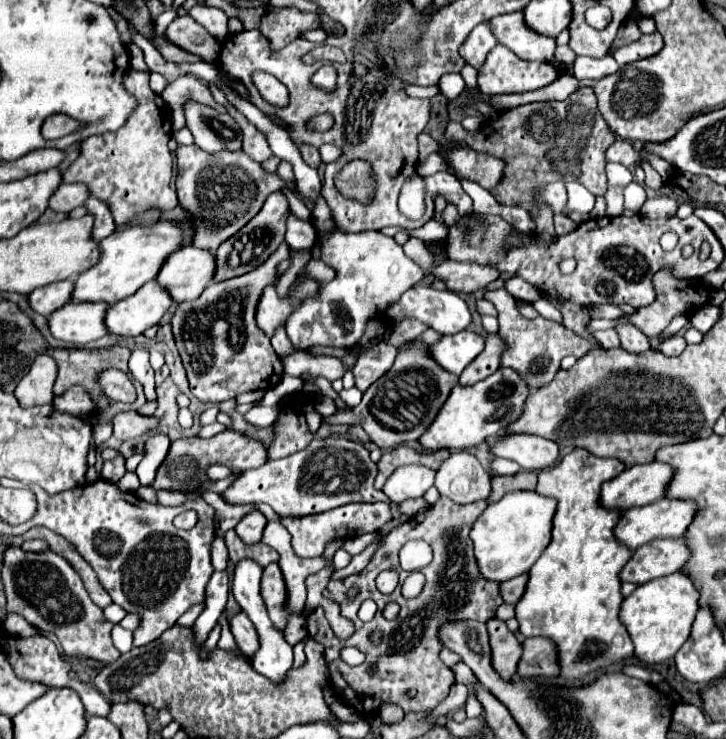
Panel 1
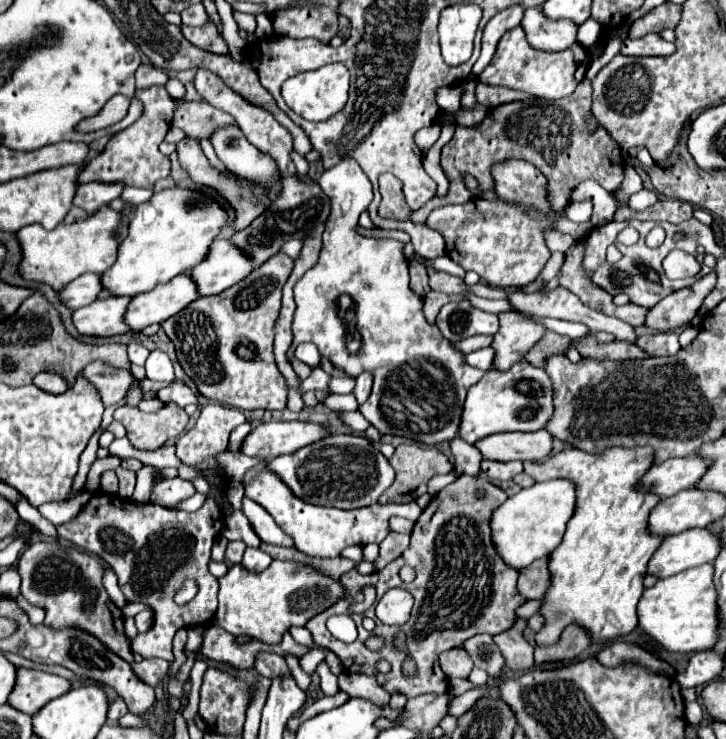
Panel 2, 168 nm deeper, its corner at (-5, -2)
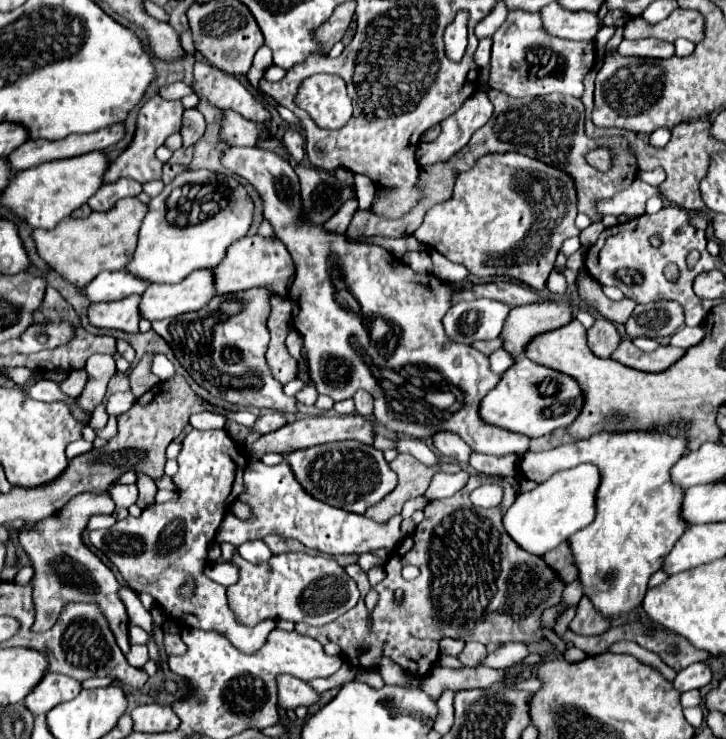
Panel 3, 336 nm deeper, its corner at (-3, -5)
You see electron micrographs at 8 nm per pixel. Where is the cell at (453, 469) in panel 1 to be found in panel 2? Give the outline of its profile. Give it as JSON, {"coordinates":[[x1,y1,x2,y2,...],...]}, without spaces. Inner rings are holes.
{"coordinates":[[454,437,450,441,450,449,454,455,454,471,458,471,458,475,478,475,480,473,480,461,482,461,482,453,466,443,462,437]]}

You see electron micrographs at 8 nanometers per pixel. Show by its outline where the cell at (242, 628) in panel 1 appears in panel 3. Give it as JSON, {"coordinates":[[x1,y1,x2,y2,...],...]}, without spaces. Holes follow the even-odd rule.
{"coordinates":[[280,674,276,678,278,686,278,704,286,710,294,710,296,706,310,706,318,700,318,694,302,680,292,678,288,674]]}

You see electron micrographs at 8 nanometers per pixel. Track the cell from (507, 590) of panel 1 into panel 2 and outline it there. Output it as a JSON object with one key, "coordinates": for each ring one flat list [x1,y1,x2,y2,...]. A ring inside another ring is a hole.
{"coordinates":[[548,557,536,559,530,567,520,571,518,591,526,599,542,599,550,587,550,571,548,571]]}

